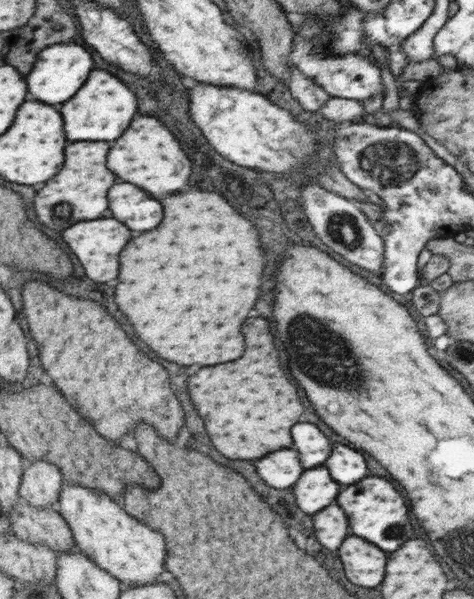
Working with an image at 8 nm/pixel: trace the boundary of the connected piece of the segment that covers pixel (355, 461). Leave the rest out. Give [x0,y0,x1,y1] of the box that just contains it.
[329,445,367,485]

